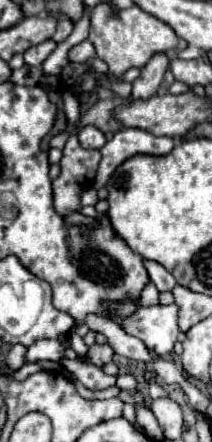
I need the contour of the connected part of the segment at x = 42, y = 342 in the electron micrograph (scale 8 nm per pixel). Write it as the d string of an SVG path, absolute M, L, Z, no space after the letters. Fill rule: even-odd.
M37 339L37 343L33 343L33 347L27 347L27 361L41 361L41 359L49 359L49 361L59 361L61 355L67 355L69 359L77 359L73 349L65 349L57 339Z

